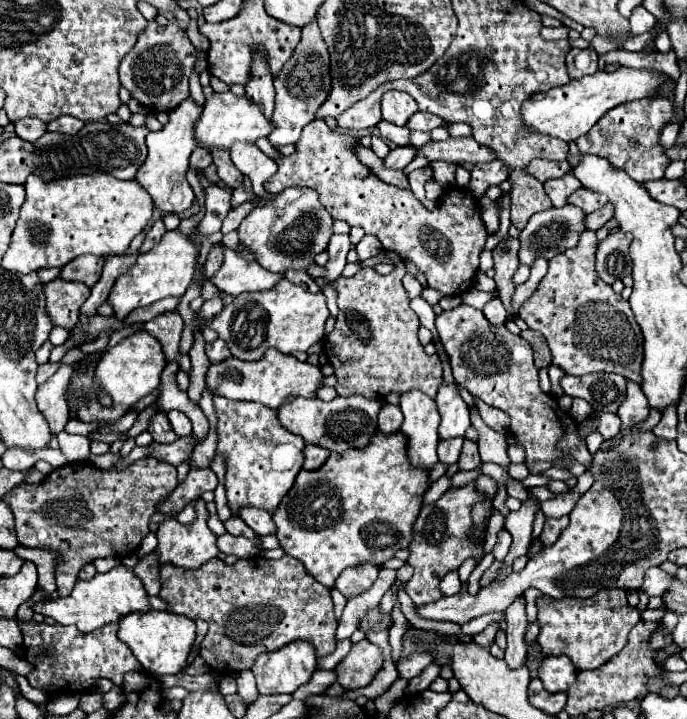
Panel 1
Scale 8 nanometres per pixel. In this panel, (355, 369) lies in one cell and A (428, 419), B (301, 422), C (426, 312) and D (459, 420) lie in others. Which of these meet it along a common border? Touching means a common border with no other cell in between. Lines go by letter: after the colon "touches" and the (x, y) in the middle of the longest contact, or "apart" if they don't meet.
A: touches (419, 390)
B: touches (362, 395)
C: touches (415, 313)
D: touches (437, 389)

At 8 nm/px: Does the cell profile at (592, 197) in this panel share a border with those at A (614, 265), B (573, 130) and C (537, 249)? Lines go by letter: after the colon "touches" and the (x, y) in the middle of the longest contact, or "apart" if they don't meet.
A: apart
B: apart
C: touches (579, 208)

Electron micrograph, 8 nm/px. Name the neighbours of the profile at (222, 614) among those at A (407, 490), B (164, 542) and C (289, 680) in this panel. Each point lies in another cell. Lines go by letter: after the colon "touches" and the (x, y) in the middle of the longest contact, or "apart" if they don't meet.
A: touches (307, 570)
B: touches (188, 568)
C: touches (287, 644)

